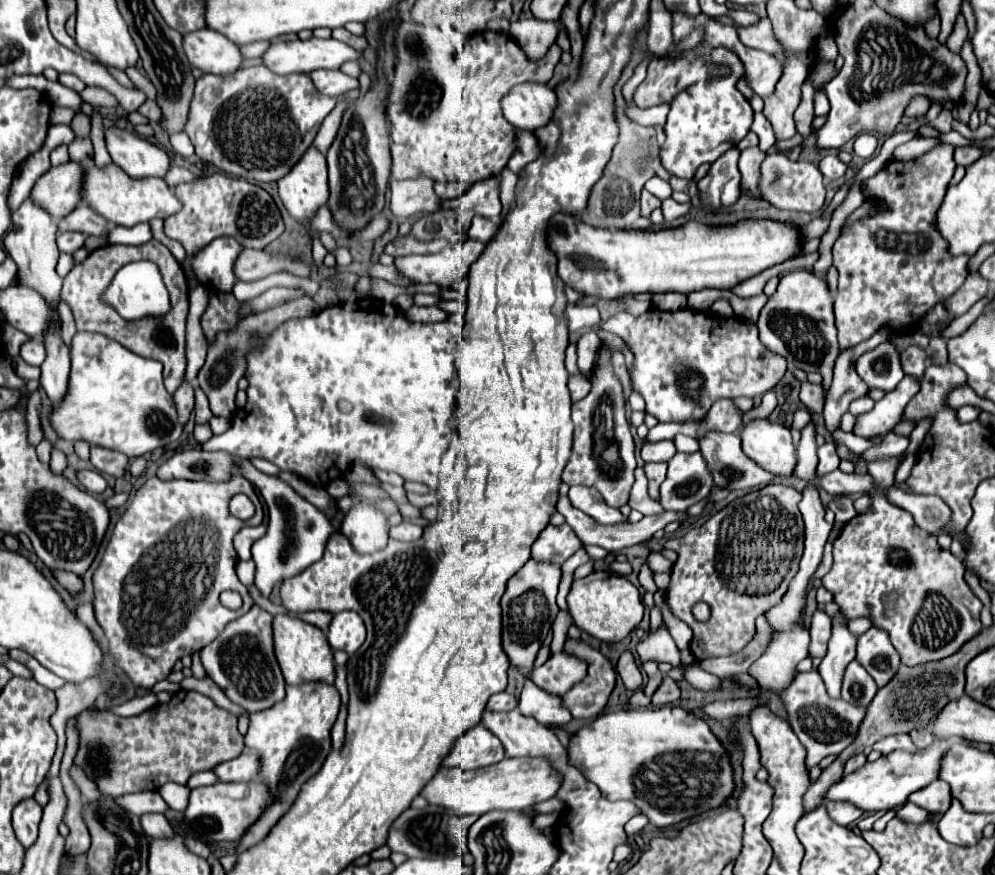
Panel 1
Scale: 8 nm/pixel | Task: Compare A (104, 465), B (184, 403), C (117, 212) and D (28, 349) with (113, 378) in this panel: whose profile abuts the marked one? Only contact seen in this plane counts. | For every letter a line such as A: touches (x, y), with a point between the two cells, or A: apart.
A: touches (112, 450)
B: touches (176, 410)
C: apart
D: apart

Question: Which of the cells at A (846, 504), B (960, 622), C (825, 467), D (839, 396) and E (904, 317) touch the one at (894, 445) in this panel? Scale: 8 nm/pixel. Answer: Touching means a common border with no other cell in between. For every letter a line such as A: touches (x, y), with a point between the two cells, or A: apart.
A: apart
B: touches (884, 458)
C: apart
D: apart
E: apart

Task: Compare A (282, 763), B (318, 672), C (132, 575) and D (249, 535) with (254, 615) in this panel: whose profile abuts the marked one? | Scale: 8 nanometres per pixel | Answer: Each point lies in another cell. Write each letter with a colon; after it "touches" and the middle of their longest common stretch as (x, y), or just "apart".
A: touches (273, 704)
B: touches (275, 654)
C: touches (225, 626)
D: apart

